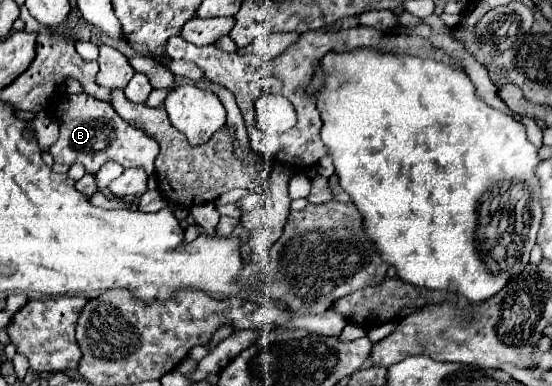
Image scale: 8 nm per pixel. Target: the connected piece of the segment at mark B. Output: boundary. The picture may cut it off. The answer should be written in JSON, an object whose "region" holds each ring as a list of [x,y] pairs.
{"region":[[[62,94],[54,104],[54,114],[60,124],[58,140],[48,148],[54,162],[58,164],[84,164],[88,174],[96,174],[108,160],[122,164],[124,168],[142,168],[146,174],[154,172],[154,160],[158,146],[142,130],[136,130],[124,122],[110,104],[100,102],[84,94]]]}

